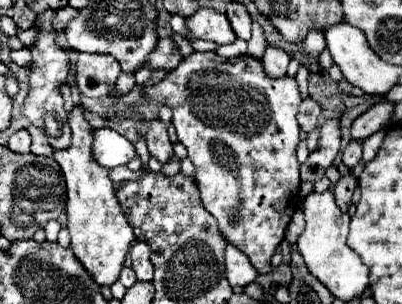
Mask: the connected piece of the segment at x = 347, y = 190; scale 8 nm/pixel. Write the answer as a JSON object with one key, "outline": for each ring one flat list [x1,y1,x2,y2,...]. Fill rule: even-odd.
{"outline":[[349,171,347,175,343,175,343,177,337,181,337,185,333,187,335,201,337,201,337,205,339,205,341,211,347,211,347,209,349,209,355,187,357,187,357,177,351,175,351,171]]}

